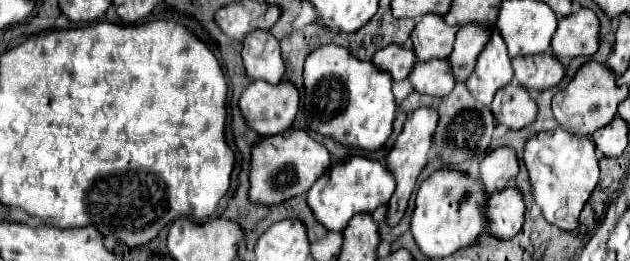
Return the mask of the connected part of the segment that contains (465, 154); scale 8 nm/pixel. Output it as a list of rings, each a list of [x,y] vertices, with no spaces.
[[[459,82],[451,90],[451,94],[447,94],[443,98],[413,92],[401,102],[401,106],[407,112],[413,112],[419,106],[435,106],[439,110],[441,118],[439,118],[439,126],[437,126],[437,132],[435,132],[435,138],[433,138],[431,154],[437,154],[443,160],[443,166],[451,166],[451,168],[459,166],[467,158],[483,156],[489,150],[491,136],[493,136],[493,130],[495,130],[495,124],[497,124],[495,116],[487,108],[475,110],[475,98],[469,94],[469,90],[467,90],[467,86],[463,82]]]

